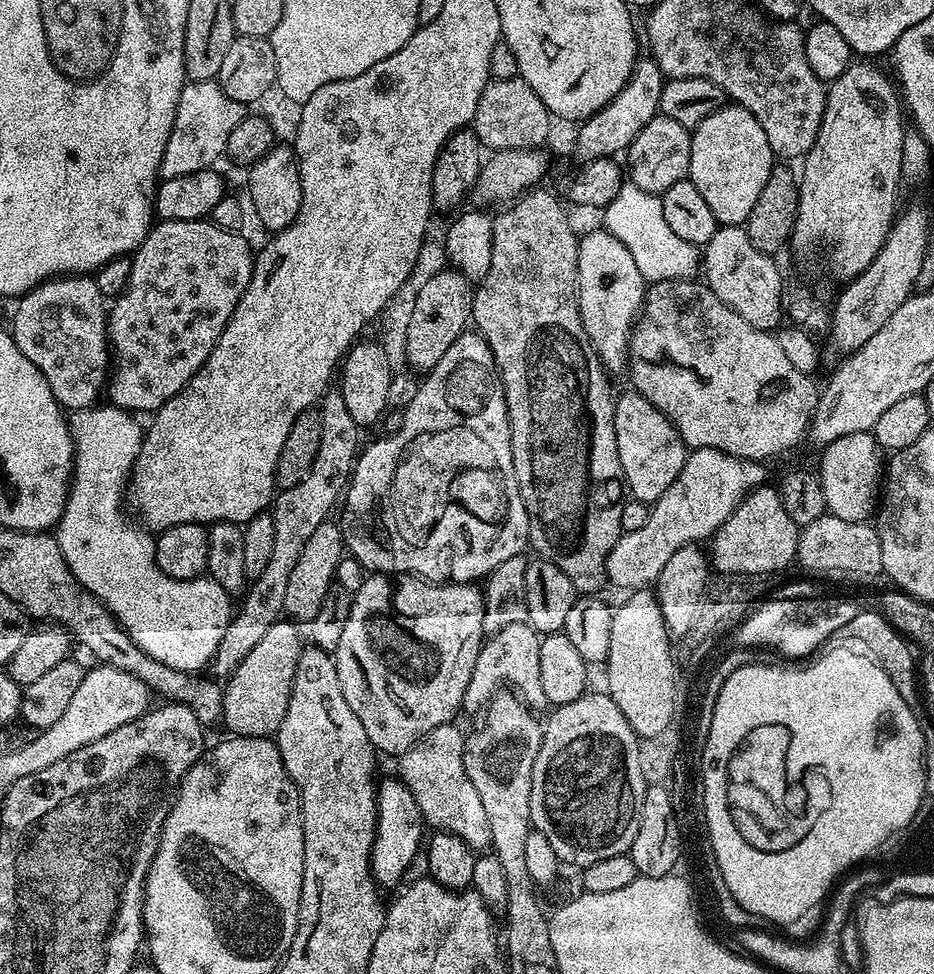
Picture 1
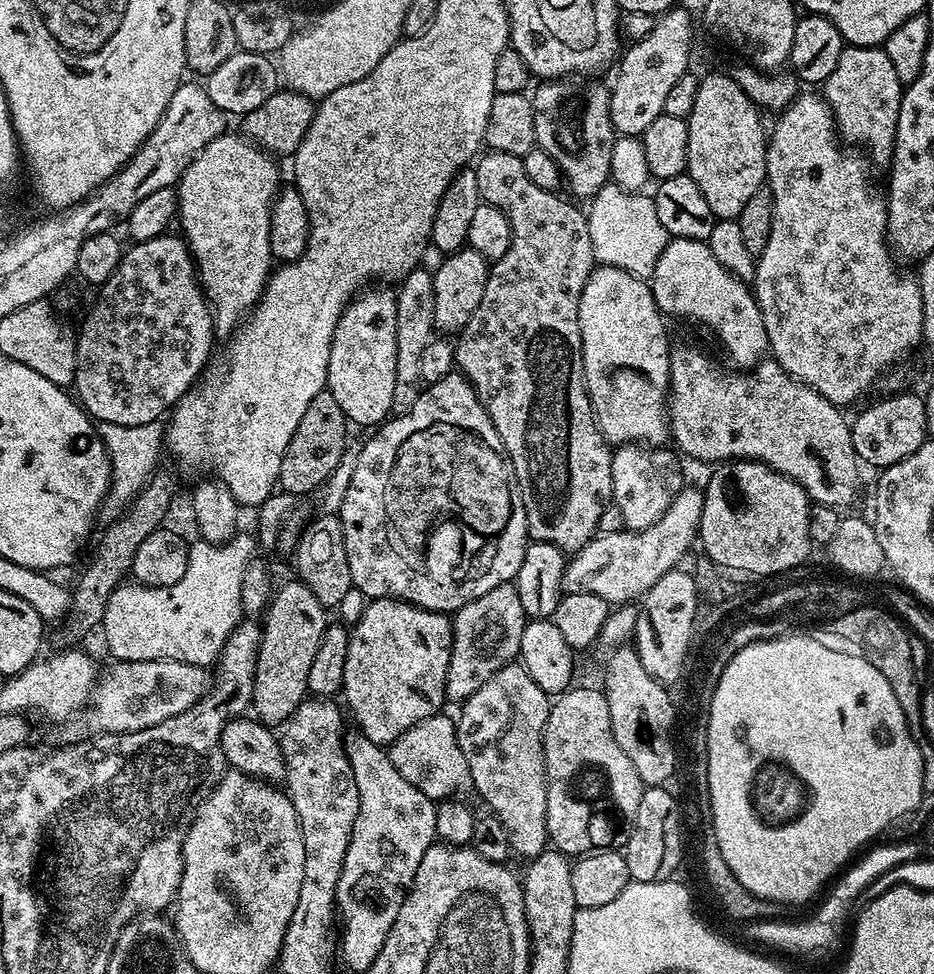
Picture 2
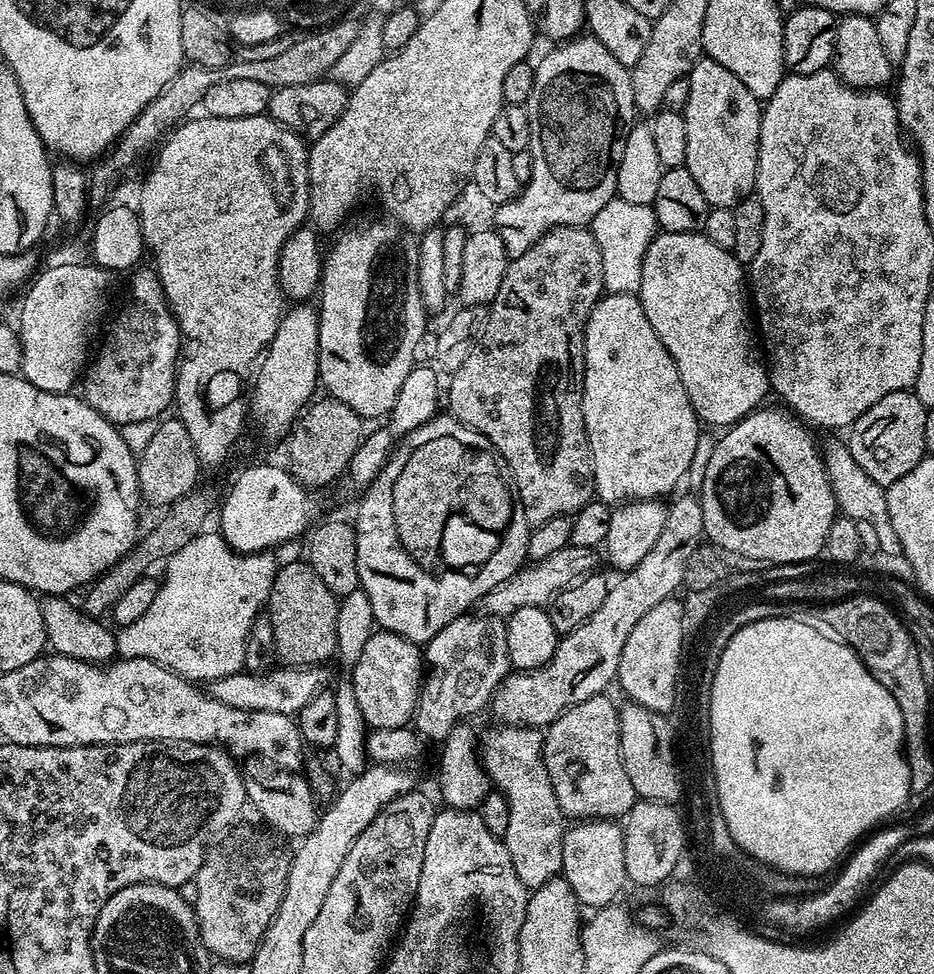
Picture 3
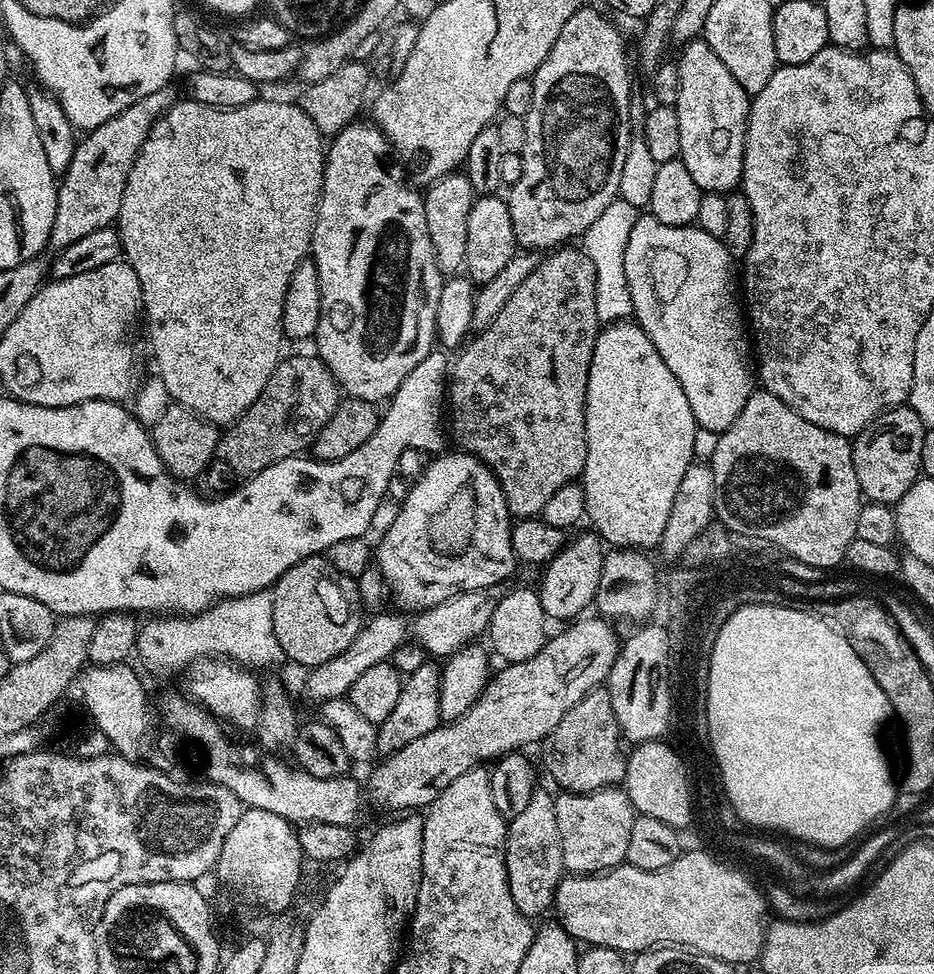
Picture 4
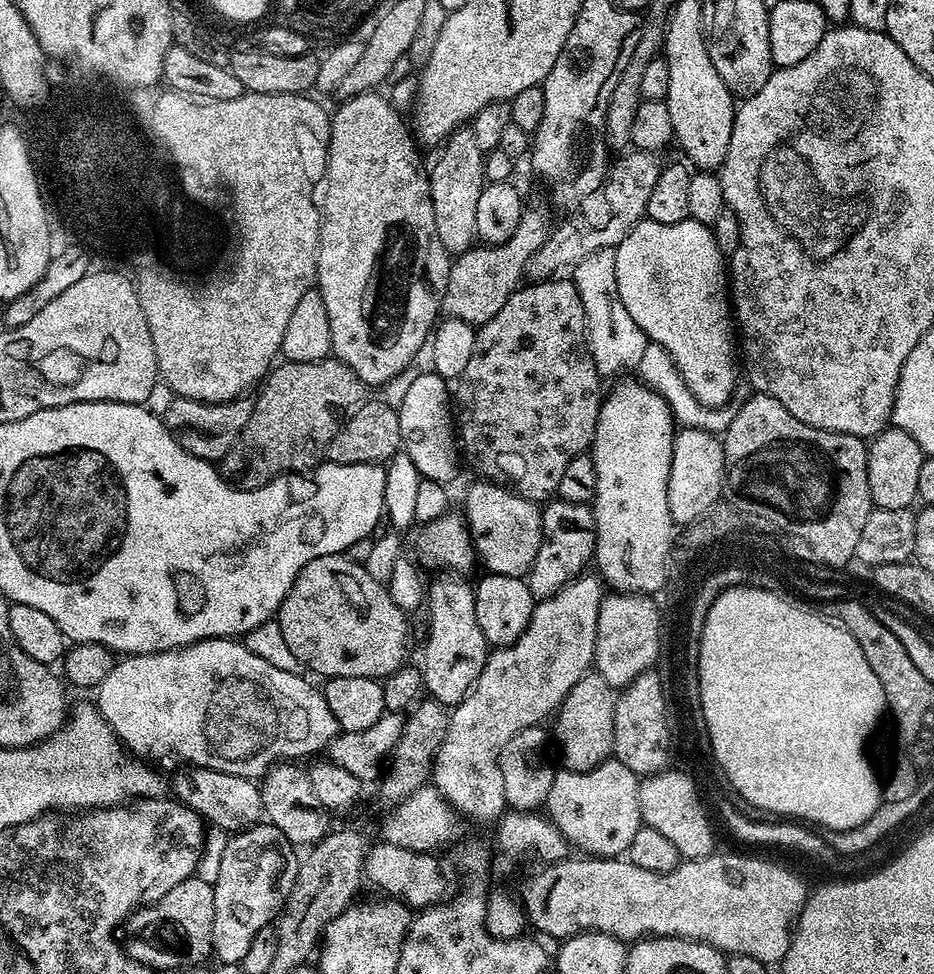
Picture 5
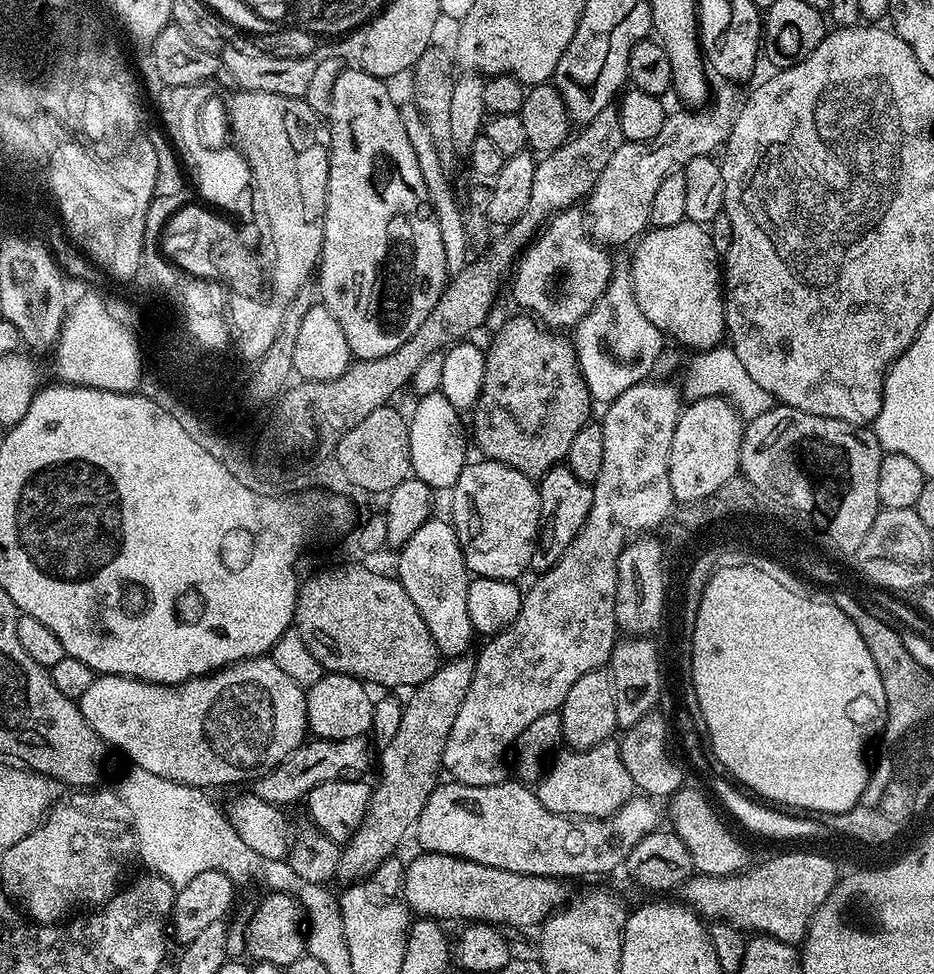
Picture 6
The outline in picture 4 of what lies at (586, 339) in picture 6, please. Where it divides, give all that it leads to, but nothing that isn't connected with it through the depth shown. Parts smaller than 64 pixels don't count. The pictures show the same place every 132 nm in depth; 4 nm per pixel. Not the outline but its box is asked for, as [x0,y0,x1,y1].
[582,198,638,326]

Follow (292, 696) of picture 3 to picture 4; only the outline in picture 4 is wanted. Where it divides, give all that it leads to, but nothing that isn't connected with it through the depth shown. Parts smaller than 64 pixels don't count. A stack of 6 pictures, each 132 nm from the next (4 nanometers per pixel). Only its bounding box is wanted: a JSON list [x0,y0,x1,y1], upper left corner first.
[304,612,408,702]

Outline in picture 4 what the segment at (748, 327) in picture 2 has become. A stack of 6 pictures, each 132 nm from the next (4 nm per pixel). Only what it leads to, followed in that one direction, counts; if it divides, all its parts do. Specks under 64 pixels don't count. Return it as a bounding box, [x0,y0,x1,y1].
[626,218,754,432]

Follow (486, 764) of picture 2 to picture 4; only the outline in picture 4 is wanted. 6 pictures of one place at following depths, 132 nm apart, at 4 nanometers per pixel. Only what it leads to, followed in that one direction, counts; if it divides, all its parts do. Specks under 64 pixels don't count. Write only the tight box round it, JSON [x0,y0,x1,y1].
[504,786,564,918]

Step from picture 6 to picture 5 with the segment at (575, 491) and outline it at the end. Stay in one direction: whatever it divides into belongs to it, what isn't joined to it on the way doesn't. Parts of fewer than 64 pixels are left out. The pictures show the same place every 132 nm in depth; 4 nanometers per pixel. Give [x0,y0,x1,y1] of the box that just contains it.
[526,498,596,602]

